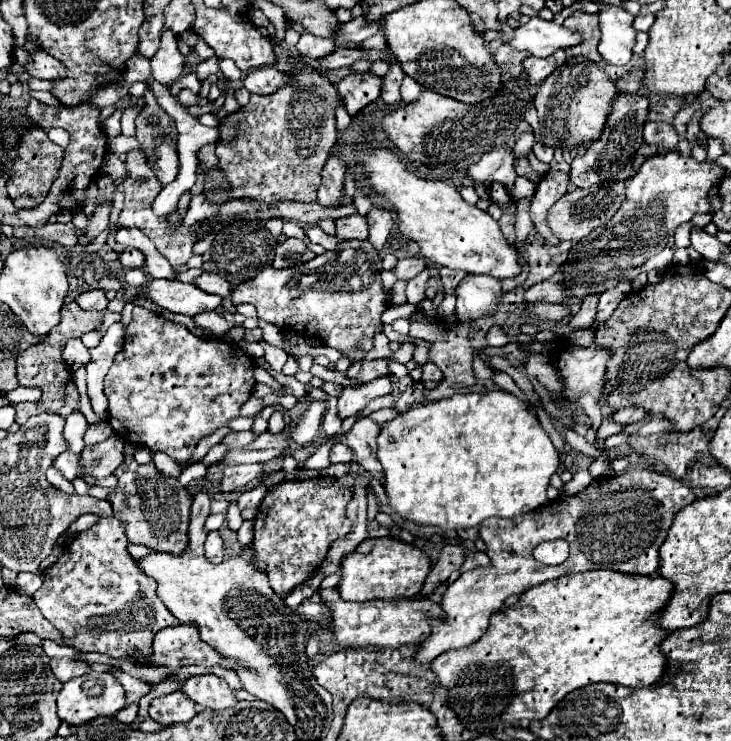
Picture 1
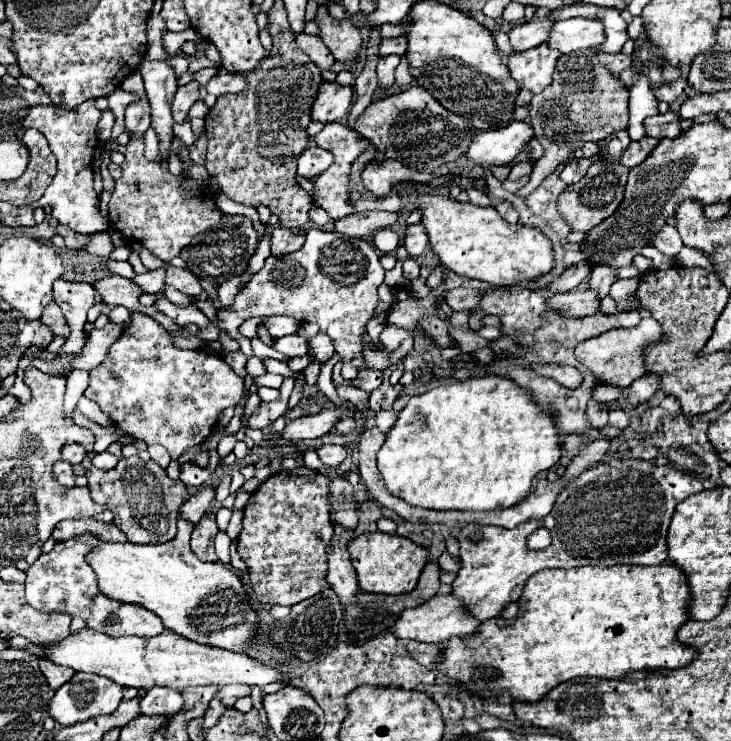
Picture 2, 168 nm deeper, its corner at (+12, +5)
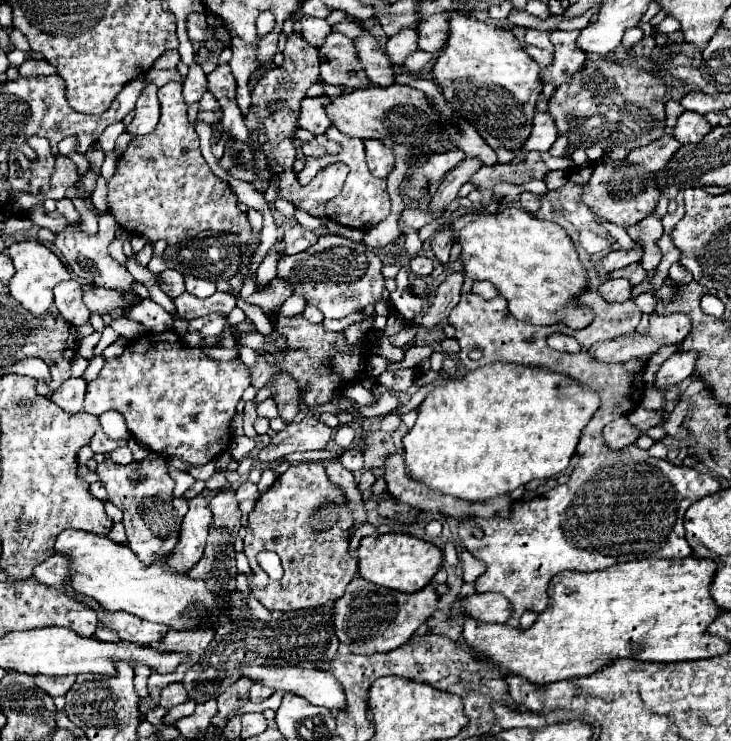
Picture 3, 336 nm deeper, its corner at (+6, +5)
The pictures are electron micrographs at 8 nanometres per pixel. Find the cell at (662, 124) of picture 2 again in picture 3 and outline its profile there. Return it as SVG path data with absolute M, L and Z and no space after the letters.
M684 112L674 128L674 136L682 144L698 144L714 126L700 114Z

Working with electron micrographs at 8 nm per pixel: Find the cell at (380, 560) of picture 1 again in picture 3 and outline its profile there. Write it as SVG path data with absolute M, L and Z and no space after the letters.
M382 534L368 536L360 540L358 546L358 572L368 582L386 586L400 592L418 592L430 584L432 576L442 566L442 550L426 540L420 540L410 534Z

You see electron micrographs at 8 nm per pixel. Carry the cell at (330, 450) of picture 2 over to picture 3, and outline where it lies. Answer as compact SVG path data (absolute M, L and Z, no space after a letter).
M348 450L348 452L344 452L344 456L340 456L338 462L344 468L348 468L350 472L356 472L356 470L362 470L364 468L364 458L362 458L362 452L360 450Z

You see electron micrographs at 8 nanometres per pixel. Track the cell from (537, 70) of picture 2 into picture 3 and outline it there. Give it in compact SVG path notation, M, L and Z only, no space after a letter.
M557 30L552 33L550 40L554 42L555 46L554 61L540 73L540 77L544 78L546 82L560 86L564 82L568 82L578 70L582 70L588 54L574 46L576 38L578 38L578 30Z

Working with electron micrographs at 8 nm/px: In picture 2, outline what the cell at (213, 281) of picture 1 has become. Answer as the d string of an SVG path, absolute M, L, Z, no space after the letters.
M168 266L166 282L168 282L170 286L174 286L176 290L180 290L180 292L184 292L184 294L190 294L190 296L200 296L200 292L202 292L200 278L196 278L188 268Z

